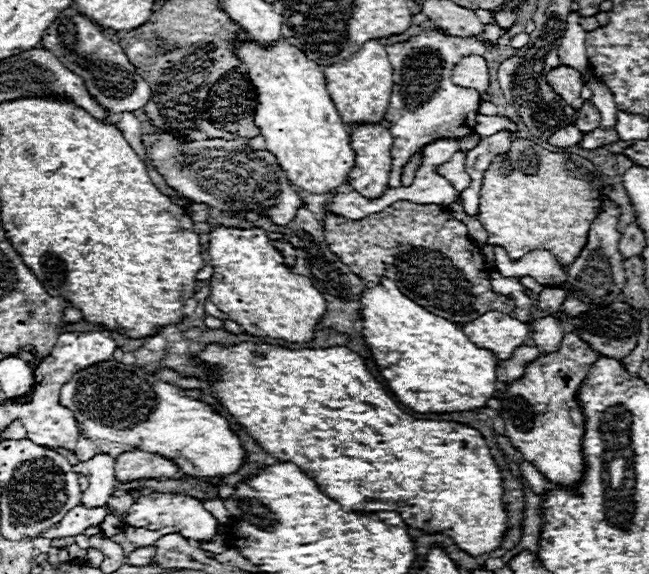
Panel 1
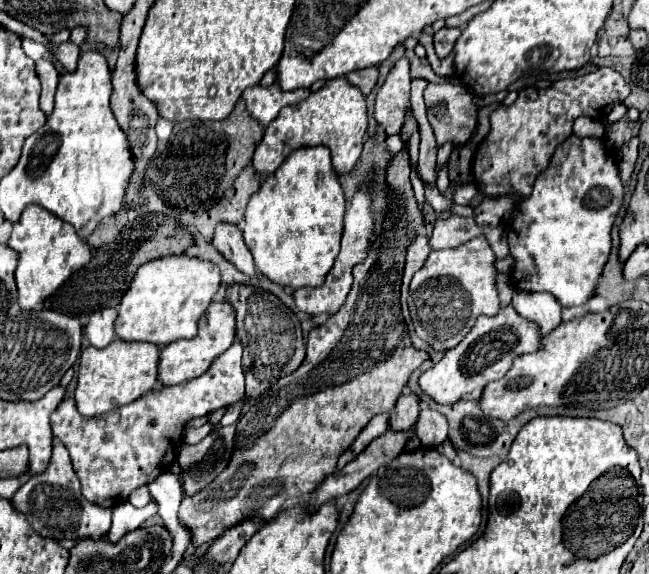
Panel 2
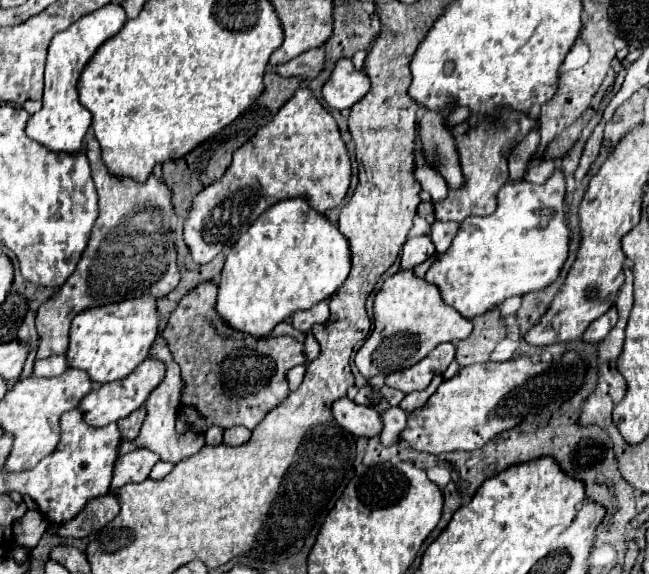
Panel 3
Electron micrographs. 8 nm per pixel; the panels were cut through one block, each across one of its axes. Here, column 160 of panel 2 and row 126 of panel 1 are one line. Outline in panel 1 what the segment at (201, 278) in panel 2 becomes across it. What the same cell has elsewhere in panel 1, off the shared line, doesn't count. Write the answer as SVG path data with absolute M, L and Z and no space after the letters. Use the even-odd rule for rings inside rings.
M286 38L274 44L244 40L236 46L236 56L246 66L246 74L256 90L254 124L266 138L268 152L276 156L288 178L312 194L334 192L342 186L354 166L356 154L350 146L350 132L326 92L320 66L308 60L306 54Z

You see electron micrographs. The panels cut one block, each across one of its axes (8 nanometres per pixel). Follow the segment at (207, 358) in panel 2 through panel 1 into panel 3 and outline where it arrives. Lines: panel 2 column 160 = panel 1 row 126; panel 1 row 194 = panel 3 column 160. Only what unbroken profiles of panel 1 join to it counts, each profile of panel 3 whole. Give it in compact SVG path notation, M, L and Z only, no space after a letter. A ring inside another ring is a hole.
M144 360L144 364L140 364L140 368L136 368L136 372L132 372L132 376L126 376L124 380L116 380L112 384L102 384L102 386L94 386L92 392L88 396L84 396L80 400L80 412L84 416L84 422L88 422L88 426L106 426L110 422L118 422L120 418L126 418L128 414L132 414L134 410L138 410L148 394L160 384L164 376L164 364L158 360Z

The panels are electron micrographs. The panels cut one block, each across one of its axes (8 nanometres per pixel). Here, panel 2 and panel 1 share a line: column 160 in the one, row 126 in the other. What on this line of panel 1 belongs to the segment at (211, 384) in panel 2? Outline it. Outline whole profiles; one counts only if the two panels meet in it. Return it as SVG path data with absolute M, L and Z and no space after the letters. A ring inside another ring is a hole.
M484 24L484 32L480 36L450 36L438 30L422 30L406 42L388 44L390 64L394 68L394 88L388 112L384 114L384 122L394 138L392 144L392 172L388 176L388 186L400 186L402 166L408 158L418 152L422 146L440 138L462 138L468 132L474 132L476 114L480 106L480 94L474 90L464 90L450 80L452 68L456 60L476 54L482 56L488 44L496 46L498 38L504 30L494 24Z

